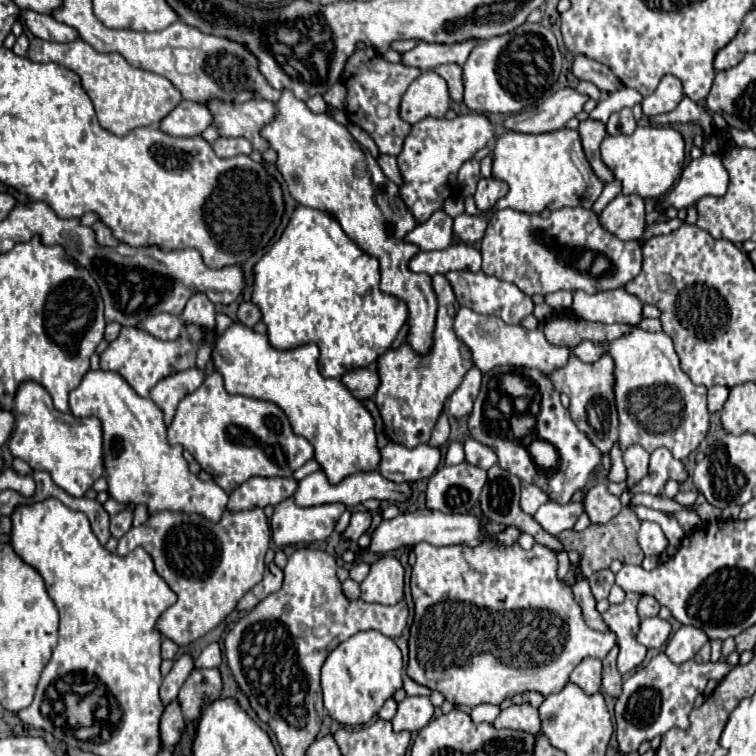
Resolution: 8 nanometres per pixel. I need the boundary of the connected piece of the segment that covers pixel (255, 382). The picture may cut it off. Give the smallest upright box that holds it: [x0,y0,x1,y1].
[204,322,380,480]

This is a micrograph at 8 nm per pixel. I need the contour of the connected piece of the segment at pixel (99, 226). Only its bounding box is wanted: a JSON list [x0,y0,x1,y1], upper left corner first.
[94,222,118,246]

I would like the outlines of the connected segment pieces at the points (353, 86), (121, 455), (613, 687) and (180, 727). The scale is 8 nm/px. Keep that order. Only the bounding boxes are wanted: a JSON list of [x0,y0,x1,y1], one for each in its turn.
[[342,46,420,156],[70,370,228,520],[602,648,622,698],[160,702,184,748]]

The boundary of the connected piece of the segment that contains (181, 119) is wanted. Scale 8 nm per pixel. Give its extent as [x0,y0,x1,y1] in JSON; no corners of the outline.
[160,100,212,136]

